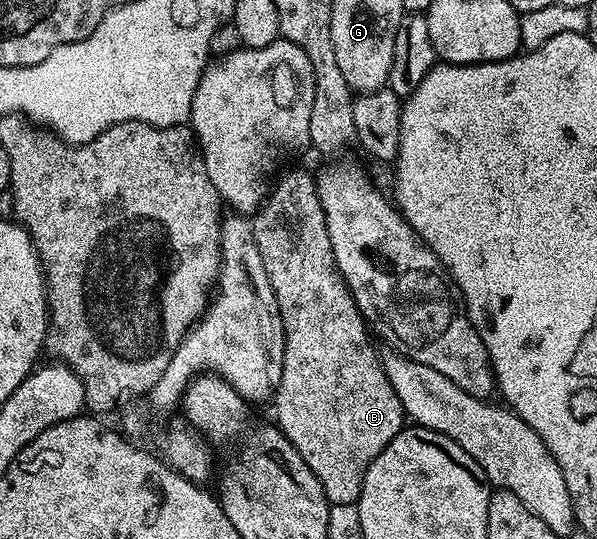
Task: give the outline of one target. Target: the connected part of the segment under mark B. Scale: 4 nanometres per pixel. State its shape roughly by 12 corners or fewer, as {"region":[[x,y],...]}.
{"region":[[314,173],[252,217],[279,302],[276,427],[330,505],[406,427]]}

